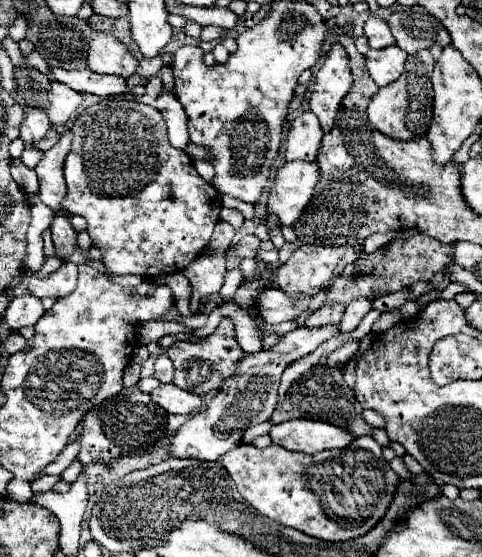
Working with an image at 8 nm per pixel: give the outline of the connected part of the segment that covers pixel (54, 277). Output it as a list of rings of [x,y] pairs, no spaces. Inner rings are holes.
[[[66,261],[60,265],[58,271],[54,271],[46,281],[38,281],[34,275],[30,277],[30,293],[36,297],[52,297],[52,299],[62,299],[70,295],[76,289],[76,265],[72,261]]]

